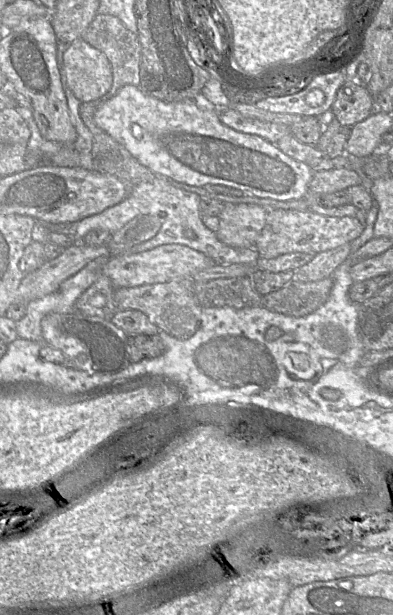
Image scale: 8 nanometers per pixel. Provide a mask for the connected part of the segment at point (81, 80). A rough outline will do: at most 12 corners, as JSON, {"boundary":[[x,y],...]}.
{"boundary":[[82,37],[66,46],[63,70],[81,103],[113,83],[106,55]]}

